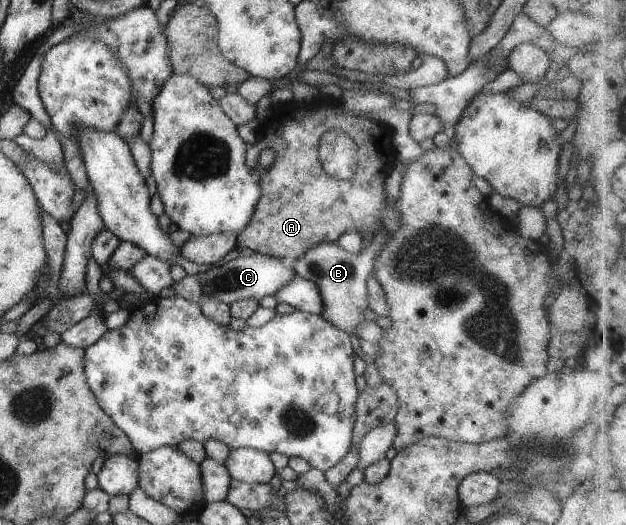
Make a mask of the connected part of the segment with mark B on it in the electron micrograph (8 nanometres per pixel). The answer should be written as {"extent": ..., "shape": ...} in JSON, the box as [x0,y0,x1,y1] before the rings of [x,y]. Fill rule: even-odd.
{"extent":[291,224,388,336],"shape":[[[379,224],[369,247],[363,253],[350,254],[336,242],[319,242],[309,246],[291,262],[292,269],[297,276],[305,277],[317,286],[323,308],[320,316],[349,336],[355,335],[353,328],[364,320],[361,311],[368,307],[365,299],[365,280],[371,275],[373,258],[379,253],[380,247],[387,238],[388,235],[383,225]]]}

